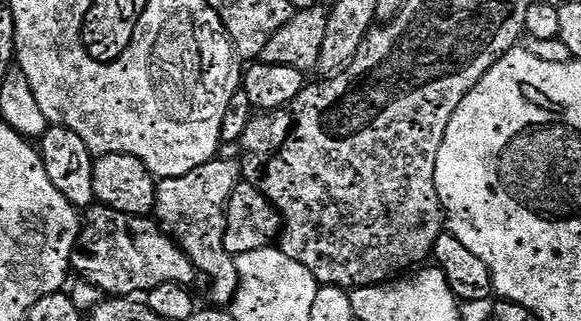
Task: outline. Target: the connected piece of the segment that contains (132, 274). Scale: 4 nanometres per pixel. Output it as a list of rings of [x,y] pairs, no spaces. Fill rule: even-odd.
[[[101,204],[86,210],[85,220],[71,256],[71,267],[76,274],[80,273],[79,277],[84,282],[98,288],[103,295],[128,299],[149,294],[153,287],[161,287],[161,283],[177,283],[191,287],[194,286],[195,277],[197,278],[196,267],[189,255],[185,255],[183,248],[167,236],[150,216],[134,217],[128,213],[113,211]]]

